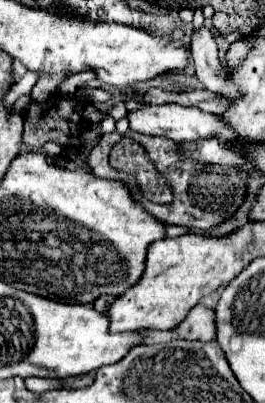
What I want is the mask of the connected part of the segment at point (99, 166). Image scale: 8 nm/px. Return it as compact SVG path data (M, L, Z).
M110 133L104 135L98 145L94 145L94 149L88 153L86 157L86 165L88 169L96 175L96 177L106 177L106 179L114 179L114 169L108 163L108 153L110 149L116 145L116 141L120 141L118 133Z

